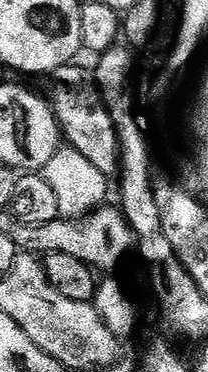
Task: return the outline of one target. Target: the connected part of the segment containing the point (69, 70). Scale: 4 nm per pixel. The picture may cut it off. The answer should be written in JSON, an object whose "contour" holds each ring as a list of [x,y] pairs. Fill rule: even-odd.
{"contour":[[[76,63],[65,64],[51,73],[54,84],[47,91],[47,99],[53,108],[64,143],[79,150],[79,154],[83,154],[83,158],[87,158],[87,162],[91,162],[91,166],[95,166],[95,170],[99,170],[105,177],[116,177],[119,172],[119,157],[111,114],[107,114],[103,106],[92,75],[77,67]]]}

